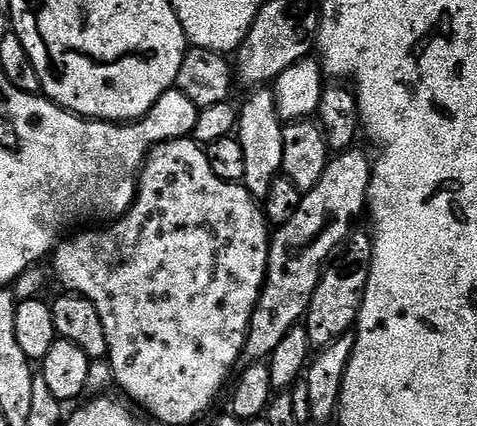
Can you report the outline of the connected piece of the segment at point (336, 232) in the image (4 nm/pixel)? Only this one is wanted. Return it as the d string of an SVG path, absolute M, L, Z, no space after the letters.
M359 149L336 153L328 161L325 172L321 172L321 180L304 193L293 217L270 235L267 278L247 330L245 354L251 357L248 359L270 359L273 348L285 340L294 326L304 321L324 266L352 233L351 221L364 213L373 162L369 154L367 158L366 152Z

